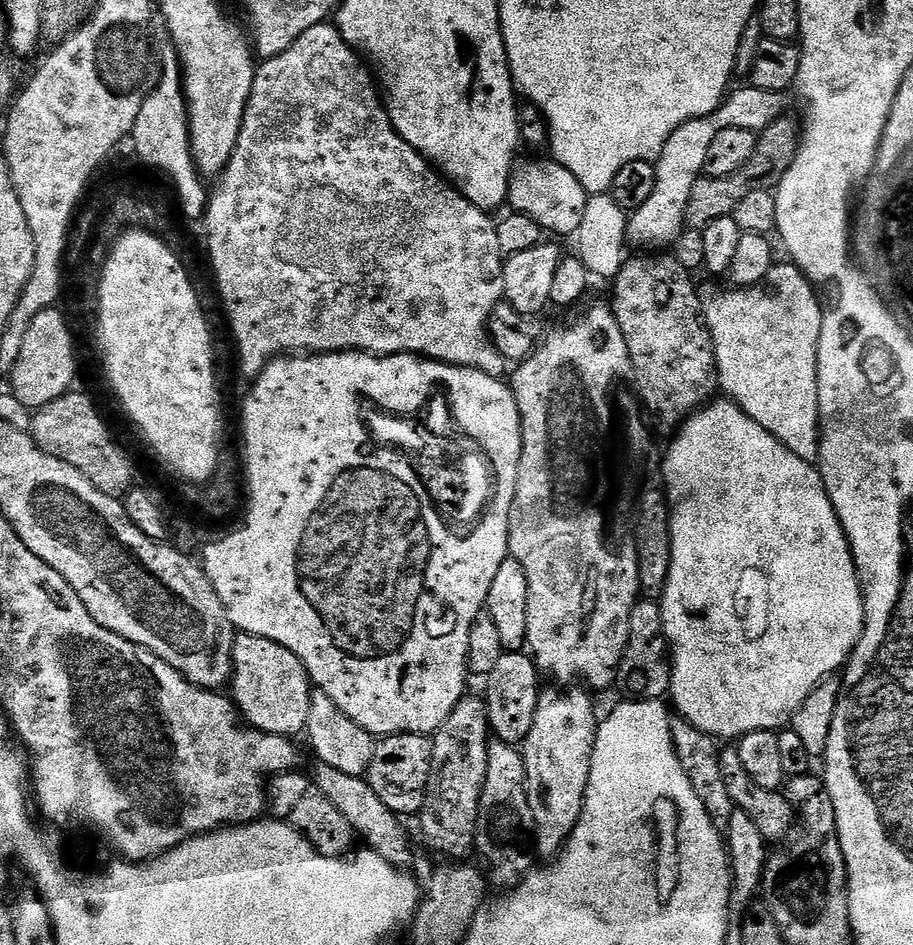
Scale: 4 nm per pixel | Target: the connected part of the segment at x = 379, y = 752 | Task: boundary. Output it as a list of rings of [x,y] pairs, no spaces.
[[[400,732],[397,736],[385,736],[376,744],[376,749],[372,755],[372,761],[366,773],[366,779],[374,794],[382,798],[382,802],[397,817],[415,817],[419,813],[420,807],[424,805],[424,799],[428,793],[428,779],[432,769],[432,742],[428,736],[419,736],[417,732]]]

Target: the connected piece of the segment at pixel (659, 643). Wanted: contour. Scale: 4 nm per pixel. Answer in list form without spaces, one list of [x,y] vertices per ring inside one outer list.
[[[652,598],[637,599],[634,610],[630,610],[628,619],[628,641],[624,647],[624,653],[620,659],[620,665],[616,667],[617,689],[625,692],[625,697],[633,700],[664,700],[669,695],[672,687],[672,669],[669,657],[666,655],[666,641],[664,638],[664,627],[662,626],[662,614],[659,603]]]

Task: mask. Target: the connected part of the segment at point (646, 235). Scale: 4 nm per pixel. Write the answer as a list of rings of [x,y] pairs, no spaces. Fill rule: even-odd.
[[[748,90],[744,96],[744,108],[736,108],[731,98],[725,99],[716,111],[686,122],[668,139],[654,164],[656,170],[654,194],[644,204],[639,205],[633,211],[634,214],[632,212],[627,217],[627,243],[631,247],[646,250],[648,252],[645,253],[648,254],[660,254],[663,253],[660,251],[670,249],[679,240],[686,228],[687,202],[693,186],[701,179],[710,142],[714,142],[717,134],[728,128],[751,129],[753,133],[762,133],[770,124],[768,100],[769,97],[765,93]]]

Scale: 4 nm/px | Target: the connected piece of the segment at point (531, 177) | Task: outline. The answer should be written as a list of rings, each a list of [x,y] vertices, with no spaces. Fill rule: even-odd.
[[[561,168],[520,169],[508,183],[507,203],[515,213],[529,217],[545,233],[572,236],[579,230],[589,202],[588,193],[568,171]]]

